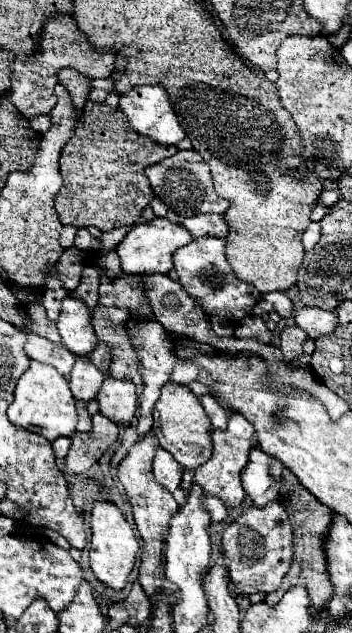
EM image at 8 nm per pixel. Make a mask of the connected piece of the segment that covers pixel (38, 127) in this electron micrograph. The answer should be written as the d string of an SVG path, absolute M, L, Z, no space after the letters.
M37 115L35 119L29 119L29 125L37 133L45 133L51 129L51 117L49 115Z

